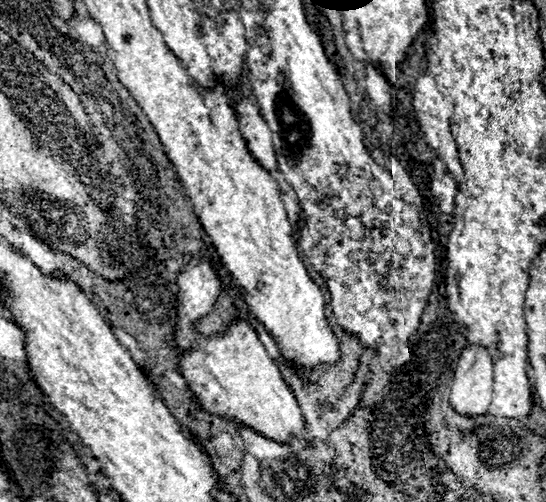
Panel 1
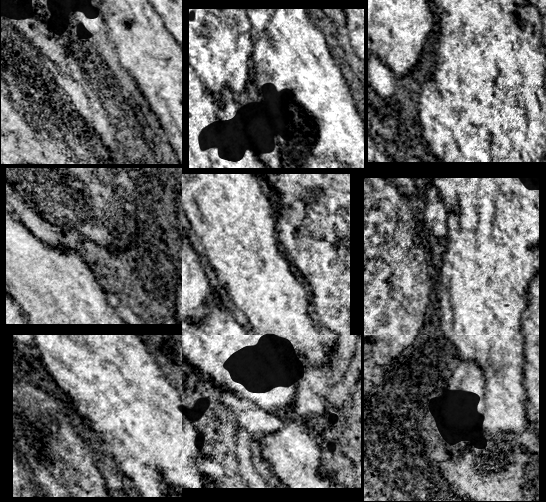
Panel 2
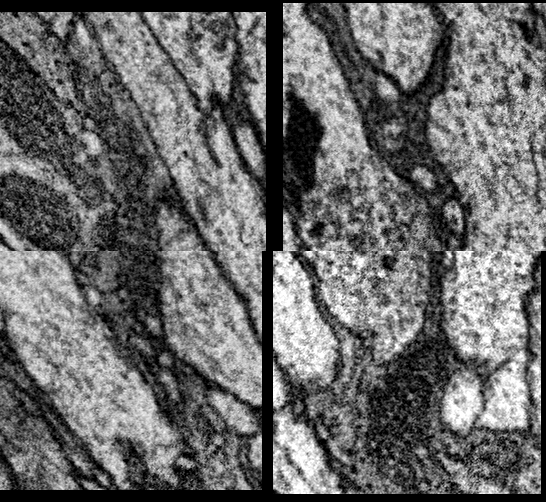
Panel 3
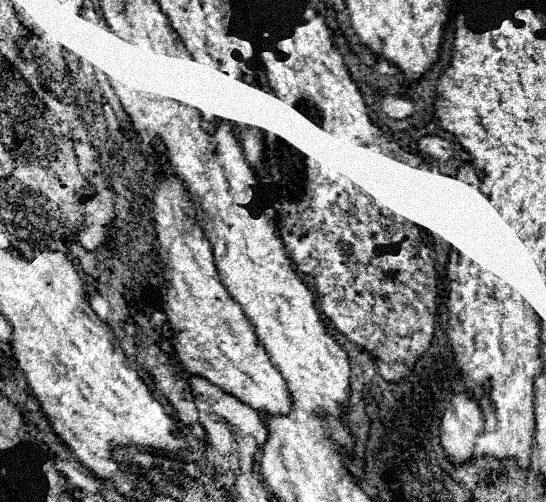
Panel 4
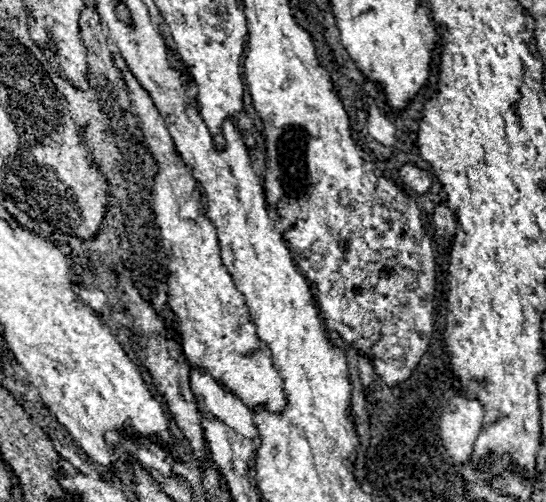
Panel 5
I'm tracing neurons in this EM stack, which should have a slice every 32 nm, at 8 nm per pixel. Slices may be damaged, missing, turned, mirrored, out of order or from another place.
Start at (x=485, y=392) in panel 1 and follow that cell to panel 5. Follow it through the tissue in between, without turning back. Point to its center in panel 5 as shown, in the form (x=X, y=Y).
(x=459, y=425)

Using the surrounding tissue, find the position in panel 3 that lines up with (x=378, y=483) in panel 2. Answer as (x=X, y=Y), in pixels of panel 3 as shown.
(x=379, y=477)

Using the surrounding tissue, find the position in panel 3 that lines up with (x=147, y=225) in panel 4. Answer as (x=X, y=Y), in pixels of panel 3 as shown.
(x=143, y=229)

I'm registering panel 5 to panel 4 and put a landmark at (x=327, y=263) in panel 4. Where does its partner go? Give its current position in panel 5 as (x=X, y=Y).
(x=328, y=258)

